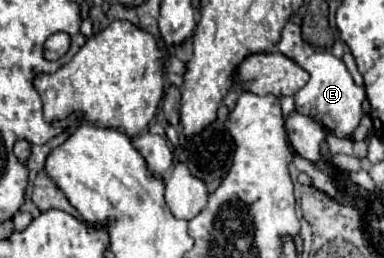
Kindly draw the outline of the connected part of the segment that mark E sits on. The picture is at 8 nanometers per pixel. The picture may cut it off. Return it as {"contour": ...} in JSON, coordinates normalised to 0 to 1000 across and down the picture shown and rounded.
{"contour":[[[745,85],[729,155],[719,163],[719,194],[734,202],[740,217],[760,225],[781,264],[792,264],[807,287],[807,318],[797,333],[786,333],[771,364],[766,364],[766,411],[781,442],[833,473],[859,519],[870,519],[875,535],[896,543],[911,535],[917,512],[932,496],[938,457],[948,442],[943,426],[943,395],[953,380],[948,341],[932,341],[901,264],[901,248],[875,225],[870,209],[849,202],[849,194],[823,194],[813,186],[786,140],[781,140],[781,109],[766,85]]]}

